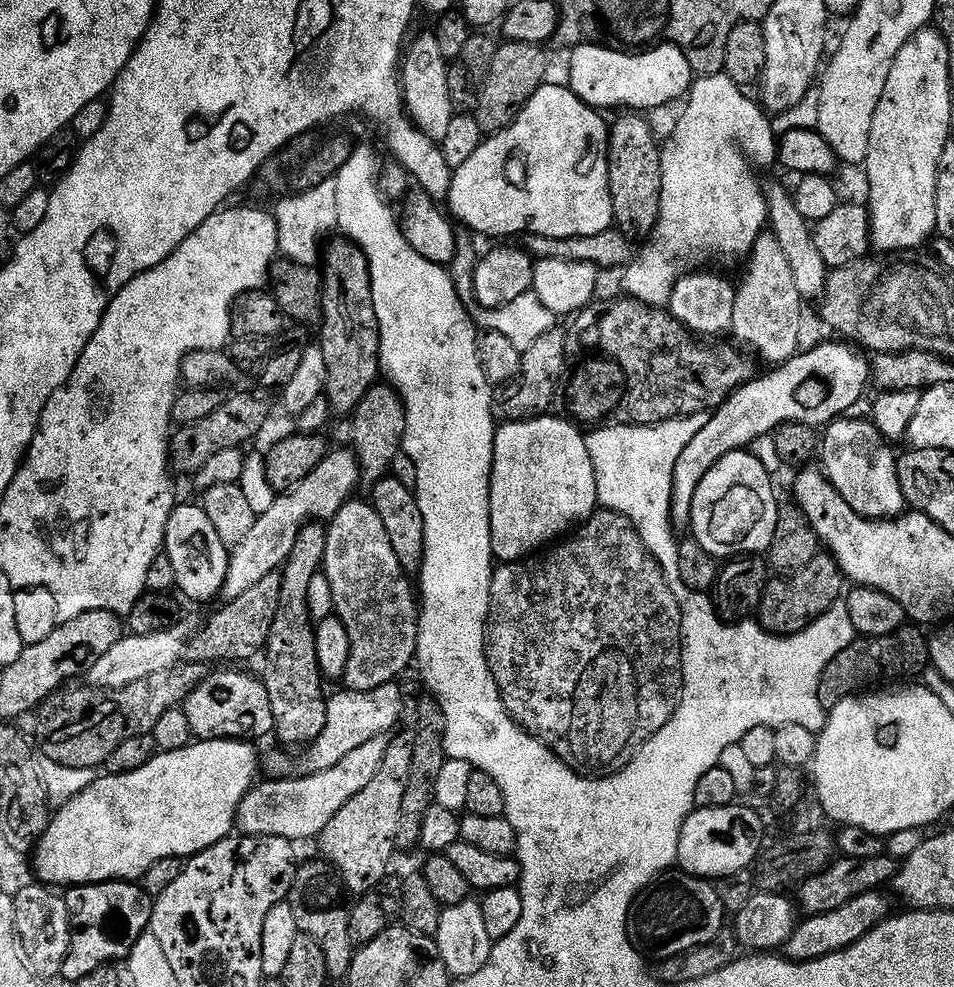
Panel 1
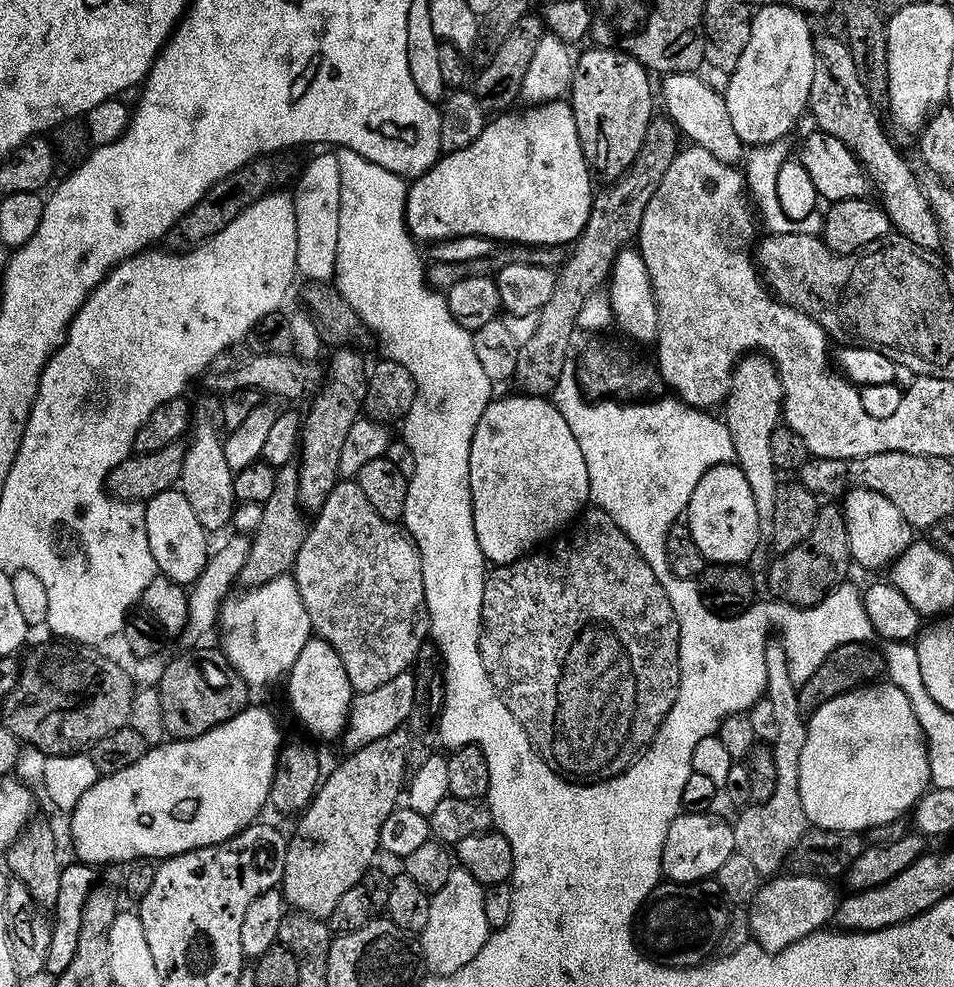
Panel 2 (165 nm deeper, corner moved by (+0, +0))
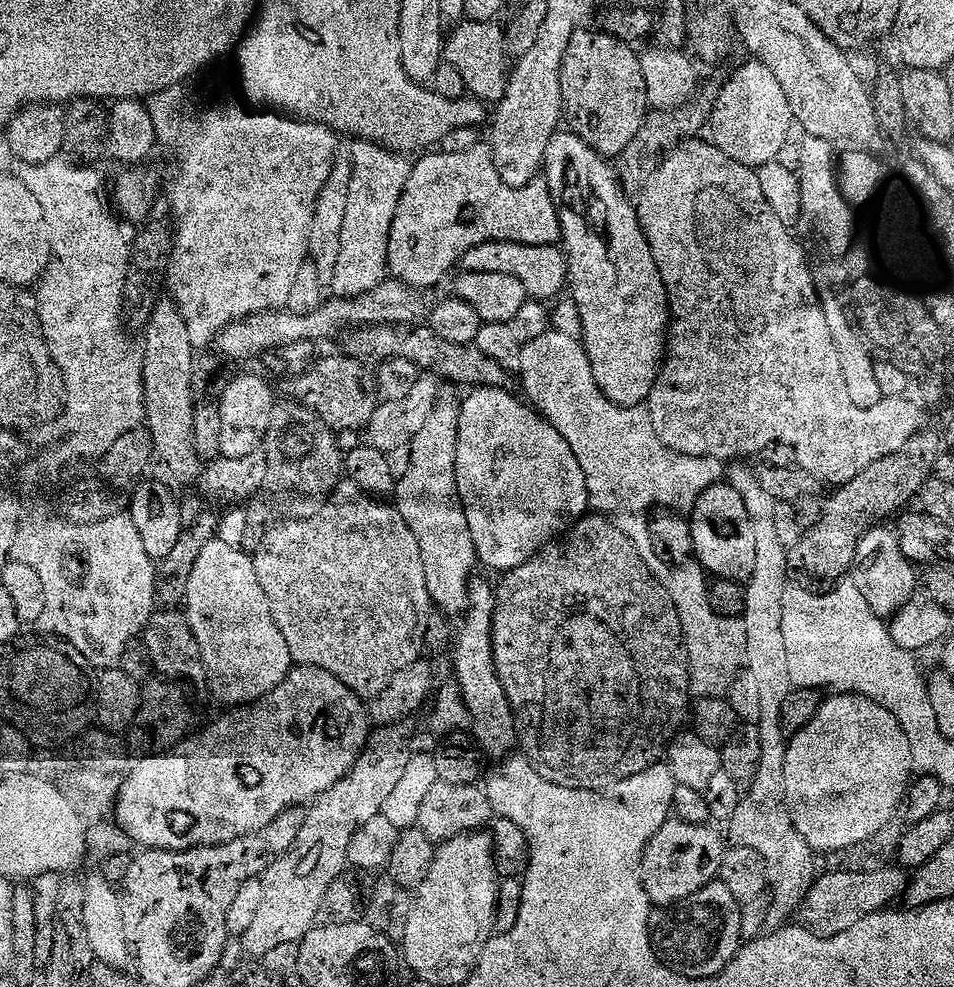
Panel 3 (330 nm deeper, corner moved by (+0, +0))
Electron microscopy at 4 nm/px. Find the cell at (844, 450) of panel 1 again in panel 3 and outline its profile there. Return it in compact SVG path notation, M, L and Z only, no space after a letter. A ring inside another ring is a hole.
M888 526L872 528L858 542L858 554L852 563L850 579L862 590L862 598L866 598L866 606L874 610L874 614L881 618L895 616L906 602L918 592L918 572L912 561L906 558L900 545L900 537Z

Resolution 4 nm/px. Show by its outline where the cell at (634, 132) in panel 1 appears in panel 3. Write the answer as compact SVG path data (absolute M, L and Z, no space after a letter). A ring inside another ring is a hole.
M587 26L581 27L574 34L574 38L570 38L570 46L566 46L566 58L562 58L562 102L563 119L573 136L586 142L586 146L593 148L599 156L619 158L622 150L626 150L626 146L630 146L632 139L638 135L638 130L642 130L642 122L650 111L646 78L642 78L637 49L631 44L623 44L618 38L608 36L605 32L591 32Z

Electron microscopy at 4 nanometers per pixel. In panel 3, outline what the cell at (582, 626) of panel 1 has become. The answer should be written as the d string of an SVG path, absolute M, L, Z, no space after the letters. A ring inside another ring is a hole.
M599 514L585 515L584 519L577 520L567 533L547 544L539 554L534 558L530 558L522 566L518 566L513 572L503 573L501 584L496 588L496 613L494 614L494 622L492 623L492 649L494 650L494 662L498 670L498 678L502 682L502 686L506 690L506 698L512 707L512 716L516 719L516 735L518 737L519 747L522 749L523 755L532 763L534 770L538 770L538 774L542 774L542 778L546 778L546 782L554 782L554 786L562 786L563 788L573 788L574 790L586 790L587 792L603 792L606 788L612 788L618 782L622 782L626 778L634 778L634 774L642 774L647 768L653 768L655 764L661 763L665 759L666 753L673 740L676 739L681 731L684 719L690 716L690 700L688 704L688 696L690 697L690 665L688 662L688 649L684 638L684 627L680 621L680 614L676 609L674 598L668 592L668 585L663 579L656 580L653 565L647 564L642 558L642 554L638 554L638 550L634 546L634 542L630 542L630 538L626 538L626 534L622 534L622 530L618 530L618 526L614 526L612 521Z

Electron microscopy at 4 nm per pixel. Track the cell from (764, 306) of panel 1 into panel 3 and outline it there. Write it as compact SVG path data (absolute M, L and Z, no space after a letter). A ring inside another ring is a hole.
M733 463L727 469L726 480L734 490L738 490L738 494L742 494L742 503L746 505L746 514L750 514L750 526L754 530L754 574L746 581L742 643L746 651L746 668L753 671L759 681L762 697L762 714L758 725L762 738L762 762L751 788L741 799L738 810L734 810L734 818L730 822L731 843L756 850L765 859L772 898L770 914L766 914L766 929L768 932L777 932L779 928L789 927L793 923L806 894L810 894L814 886L818 869L812 861L813 850L806 838L798 834L784 798L789 737L782 730L782 702L786 702L793 690L790 678L792 663L786 654L786 634L782 630L783 599L790 585L790 549L782 546L774 523L778 501L762 486L759 475L744 464L747 463Z

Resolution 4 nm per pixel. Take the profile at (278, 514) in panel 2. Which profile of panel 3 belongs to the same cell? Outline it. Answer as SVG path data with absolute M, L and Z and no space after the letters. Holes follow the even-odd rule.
M287 398L277 402L263 447L268 454L266 482L246 504L248 526L253 533L263 533L277 522L310 518L326 506L345 475L345 453L342 448L340 452L336 440L339 440L337 433L306 406Z

